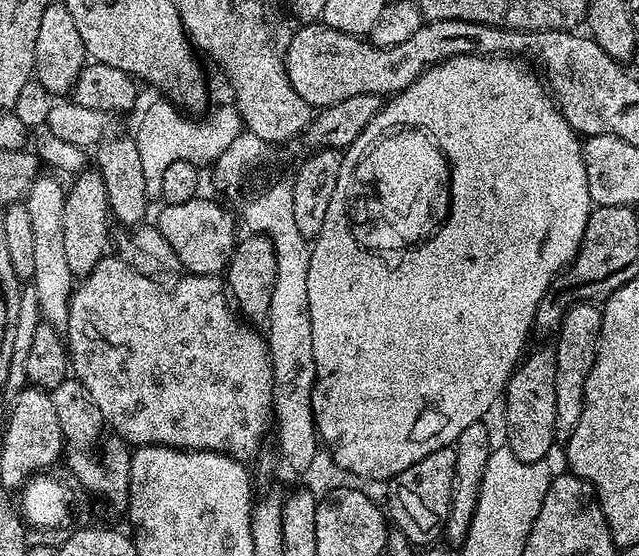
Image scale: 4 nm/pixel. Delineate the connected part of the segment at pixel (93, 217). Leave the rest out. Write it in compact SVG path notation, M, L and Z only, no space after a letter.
M86 168L68 183L63 208L63 248L67 264L74 279L80 280L93 271L95 264L103 260L111 250L111 230L109 234L109 201L103 176L96 168Z

